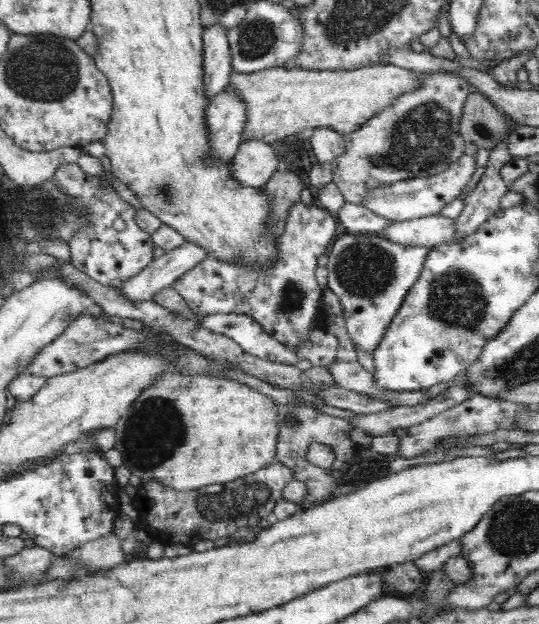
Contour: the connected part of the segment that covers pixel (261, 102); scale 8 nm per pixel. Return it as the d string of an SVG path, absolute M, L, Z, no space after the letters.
M388 63L351 71L279 67L249 74L234 71L228 87L247 108L242 142L258 139L271 145L295 132L319 128L329 128L343 136L351 134L390 107L399 96L418 88L419 74Z

